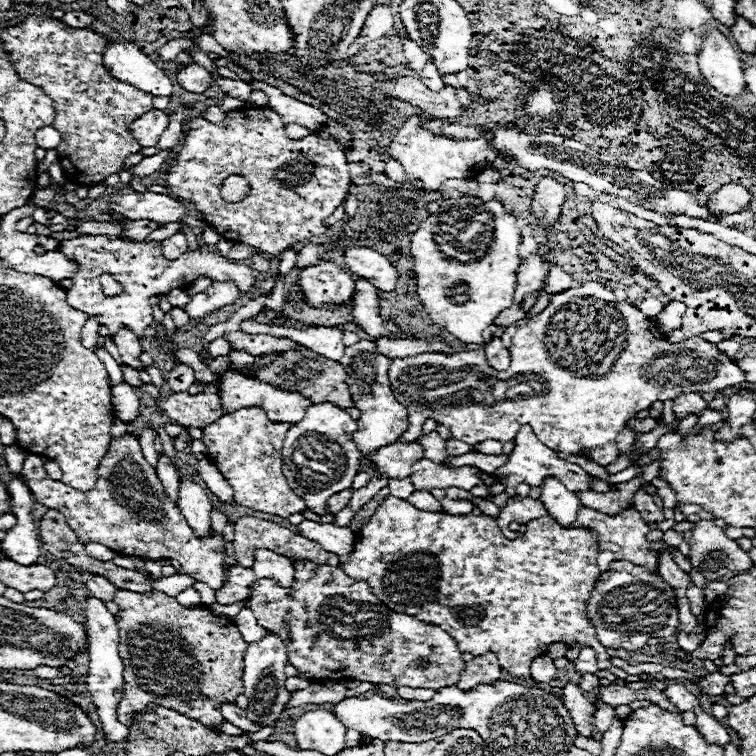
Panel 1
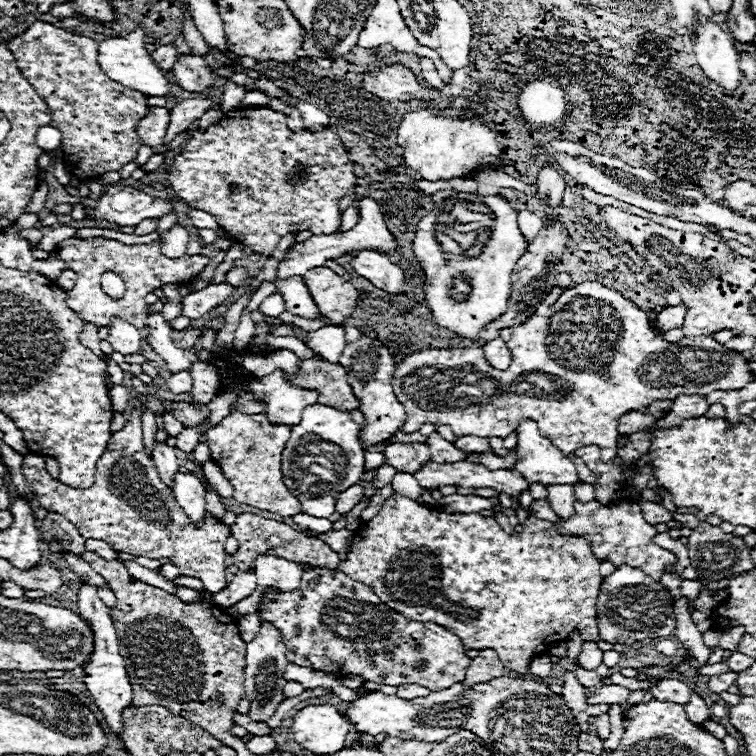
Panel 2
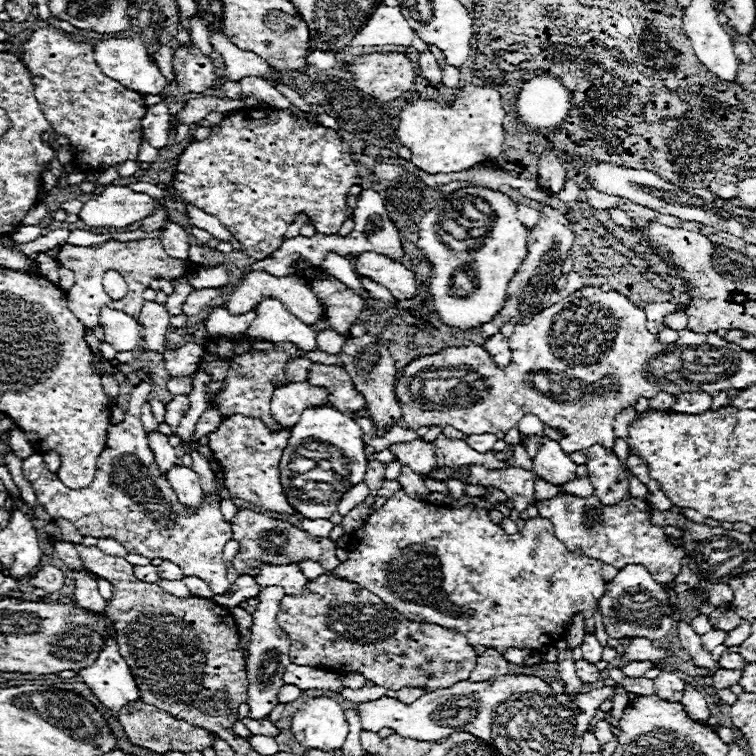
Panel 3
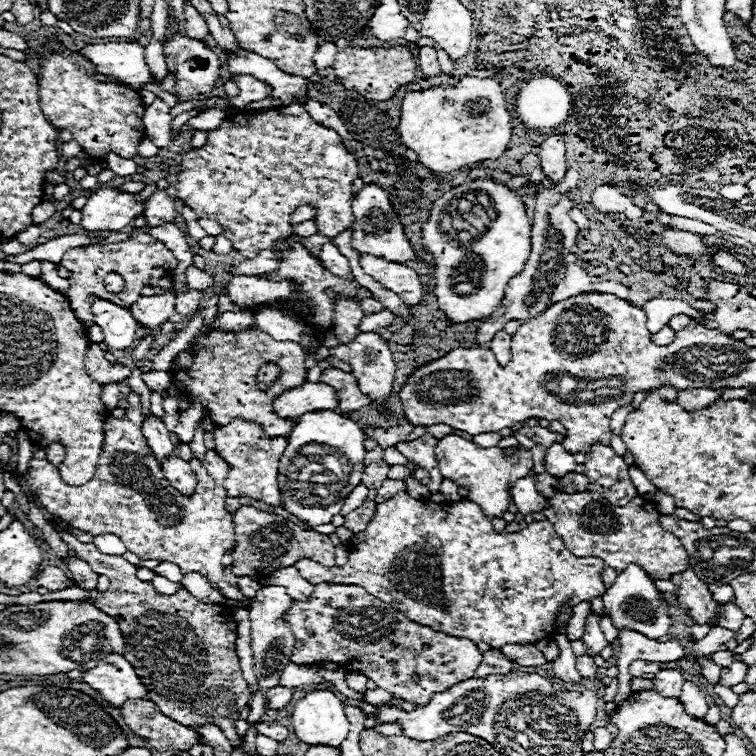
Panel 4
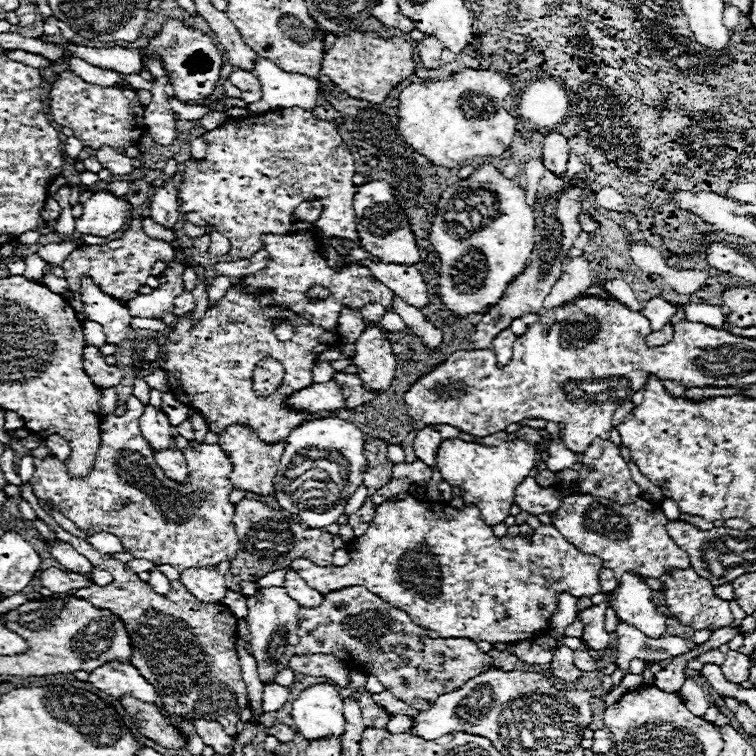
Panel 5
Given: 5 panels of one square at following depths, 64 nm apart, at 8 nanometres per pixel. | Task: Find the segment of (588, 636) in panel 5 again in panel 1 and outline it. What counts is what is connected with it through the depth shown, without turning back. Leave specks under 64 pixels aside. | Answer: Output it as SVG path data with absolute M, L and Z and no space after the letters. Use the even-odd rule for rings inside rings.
M582 648L580 656L574 660L576 672L578 674L596 674L598 672L598 660L596 660L596 652L592 648Z

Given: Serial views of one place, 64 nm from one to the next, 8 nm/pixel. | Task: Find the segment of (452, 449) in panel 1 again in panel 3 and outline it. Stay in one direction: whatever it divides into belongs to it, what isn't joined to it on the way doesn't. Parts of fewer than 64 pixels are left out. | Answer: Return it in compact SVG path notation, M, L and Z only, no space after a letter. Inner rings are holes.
M468 436L468 438L466 438L466 442L472 444L472 448L478 450L478 452L488 452L488 450L492 450L494 444L496 444L496 440L498 440L496 436Z

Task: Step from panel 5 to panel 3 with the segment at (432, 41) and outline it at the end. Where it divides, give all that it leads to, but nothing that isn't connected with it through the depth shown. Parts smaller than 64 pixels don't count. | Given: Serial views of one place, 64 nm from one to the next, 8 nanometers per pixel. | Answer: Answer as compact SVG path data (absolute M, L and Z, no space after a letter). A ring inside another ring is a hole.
M430 50L420 52L418 66L420 66L420 72L422 72L422 76L424 76L426 80L430 80L430 82L440 82L440 80L442 80L438 62L436 62L436 58L434 58L434 54L432 54Z

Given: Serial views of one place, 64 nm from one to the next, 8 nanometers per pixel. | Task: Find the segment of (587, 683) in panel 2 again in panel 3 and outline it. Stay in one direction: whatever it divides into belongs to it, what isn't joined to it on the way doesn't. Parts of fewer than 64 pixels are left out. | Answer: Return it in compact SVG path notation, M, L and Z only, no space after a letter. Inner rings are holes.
M578 660L576 672L582 682L598 682L600 680L600 670L594 664L590 664L588 660Z

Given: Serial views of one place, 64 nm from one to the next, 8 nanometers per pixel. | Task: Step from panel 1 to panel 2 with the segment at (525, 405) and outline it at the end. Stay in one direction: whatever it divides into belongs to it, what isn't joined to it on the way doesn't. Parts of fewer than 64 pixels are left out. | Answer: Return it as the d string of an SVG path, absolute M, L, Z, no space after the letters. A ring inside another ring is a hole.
M584 282L576 288L570 288L566 290L544 314L534 314L528 318L528 322L520 324L514 328L514 334L512 334L512 348L514 348L514 354L512 354L512 364L508 370L496 370L494 366L488 364L488 360L484 358L484 352L482 348L434 348L434 350L424 350L424 352L416 352L412 356L408 356L404 362L400 362L396 366L396 372L394 372L394 380L392 380L392 386L394 386L394 394L396 398L400 400L400 404L404 406L406 410L406 422L404 422L404 428L402 432L418 432L422 424L430 422L430 424L436 424L440 426L442 422L444 424L450 424L454 434L456 436L480 436L480 438L486 438L486 436L498 436L498 438L506 438L512 430L516 430L516 426L520 424L522 418L532 418L538 422L540 426L540 432L542 436L550 438L552 444L556 444L560 448L560 452L564 452L564 456L572 454L576 448L584 448L584 446L600 446L600 456L602 460L612 460L616 458L616 452L618 452L618 432L616 432L616 426L618 426L618 420L622 414L630 412L630 410L638 410L640 406L648 406L652 400L660 400L660 398L670 398L674 400L678 394L700 394L700 396L706 396L714 390L728 390L728 388L744 388L744 384L750 384L754 380L754 374L748 370L748 360L744 356L740 356L740 352L734 352L734 350L728 350L724 344L716 342L712 336L684 336L682 340L678 342L666 342L660 334L656 334L650 324L648 324L648 318L646 318L646 312L642 312L640 308L636 308L628 298L624 298L620 292L612 290L612 288L606 288L598 282ZM562 364L572 364L570 368L564 368ZM442 366L458 366L458 368L442 368ZM524 384L528 386L526 390L518 392L518 386Z

